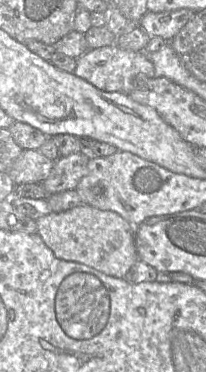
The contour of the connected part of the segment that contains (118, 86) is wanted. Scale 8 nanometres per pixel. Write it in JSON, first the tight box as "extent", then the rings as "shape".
{"extent":[73,44,155,94],"shape":[[[117,44],[89,49],[77,58],[76,69],[73,73],[102,91],[125,94],[134,90],[134,78],[138,74],[155,78],[154,65],[144,52],[125,50]]]}

